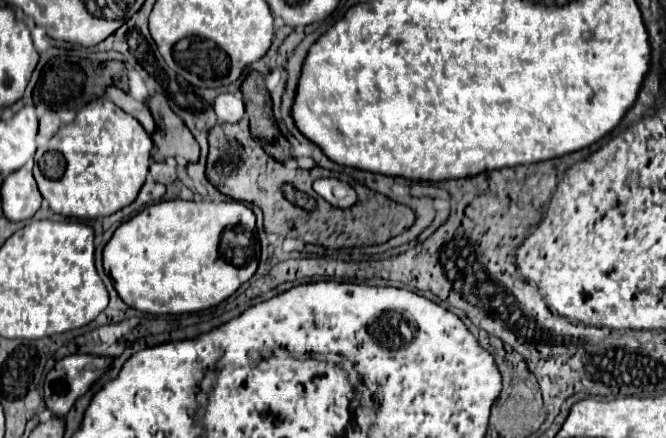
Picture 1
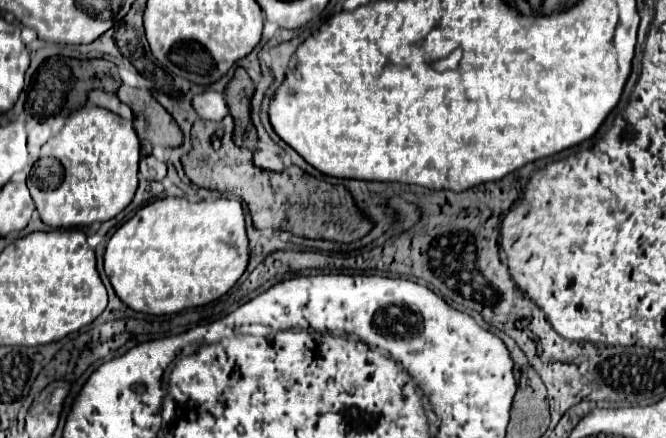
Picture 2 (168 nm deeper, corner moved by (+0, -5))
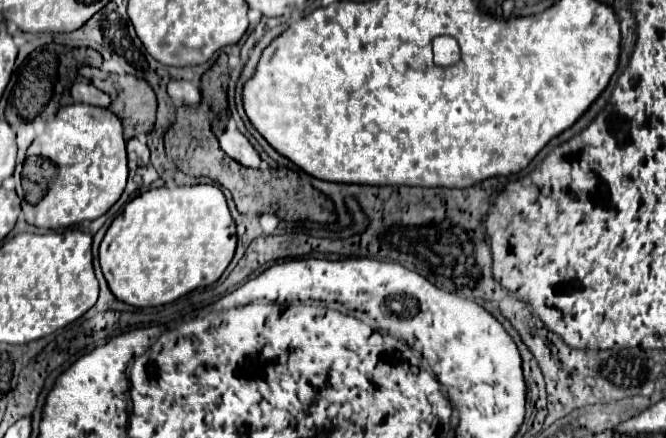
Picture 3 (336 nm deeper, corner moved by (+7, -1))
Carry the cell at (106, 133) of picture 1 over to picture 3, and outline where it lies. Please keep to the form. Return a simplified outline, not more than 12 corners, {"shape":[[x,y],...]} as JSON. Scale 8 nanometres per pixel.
{"shape":[[61,107],[27,149],[23,213],[101,217],[127,183],[119,117]]}

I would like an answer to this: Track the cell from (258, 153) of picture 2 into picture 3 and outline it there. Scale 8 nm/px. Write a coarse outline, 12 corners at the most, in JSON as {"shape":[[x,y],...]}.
{"shape":[[237,127],[219,135],[221,149],[241,165],[257,169],[261,157]]}

